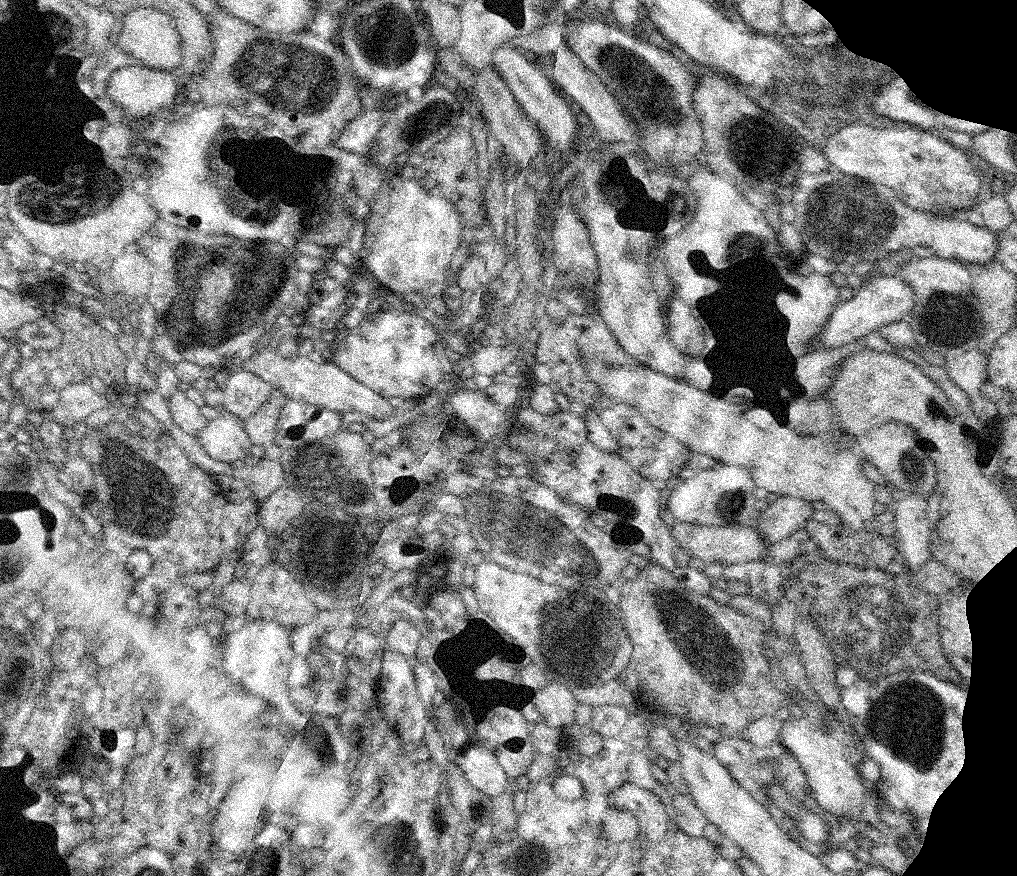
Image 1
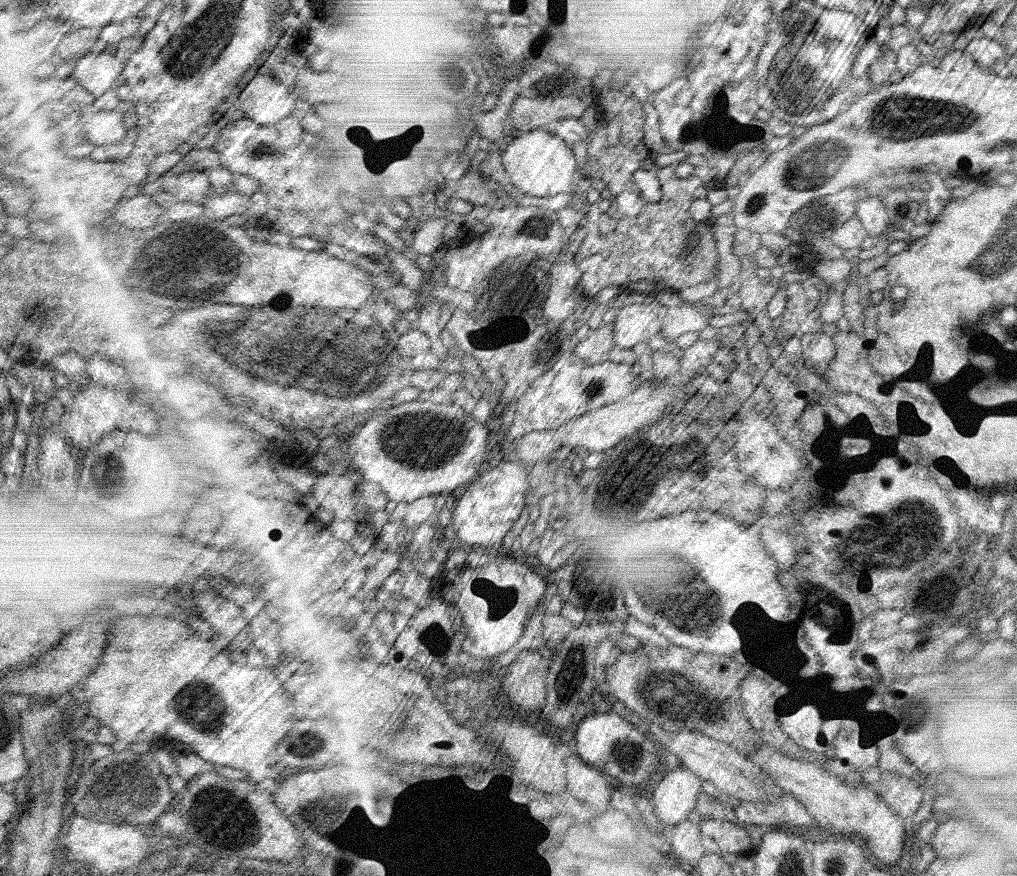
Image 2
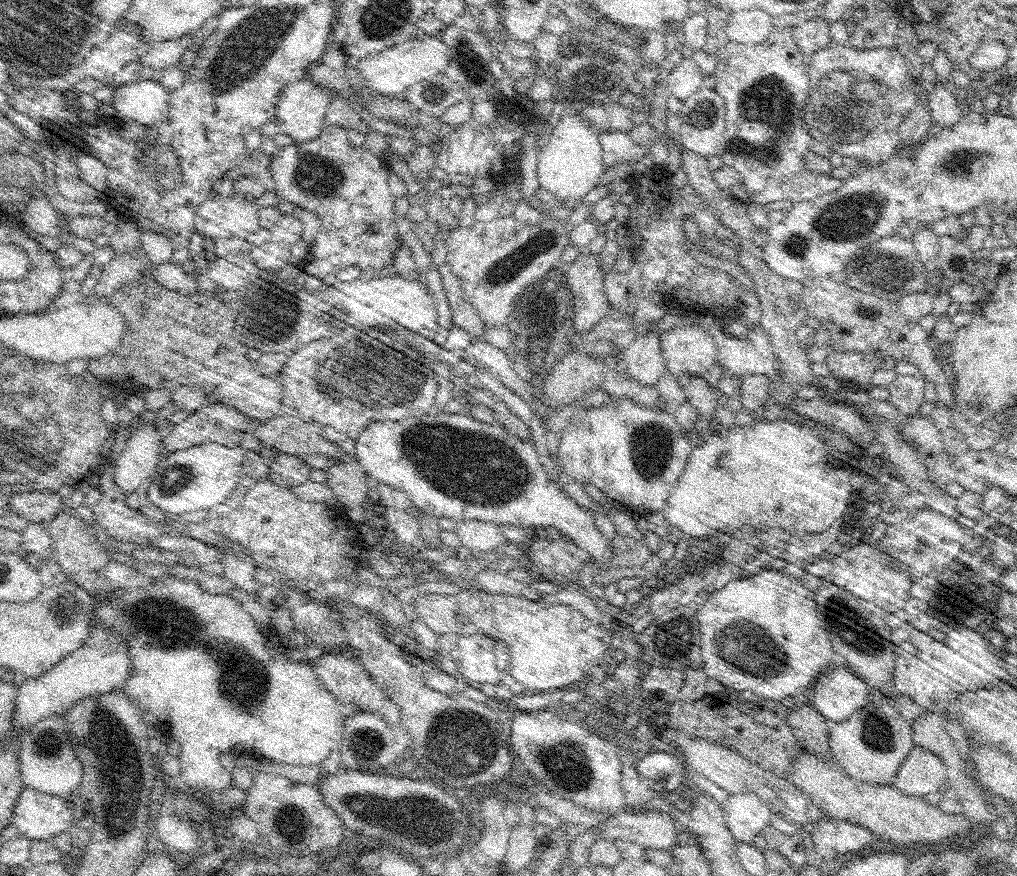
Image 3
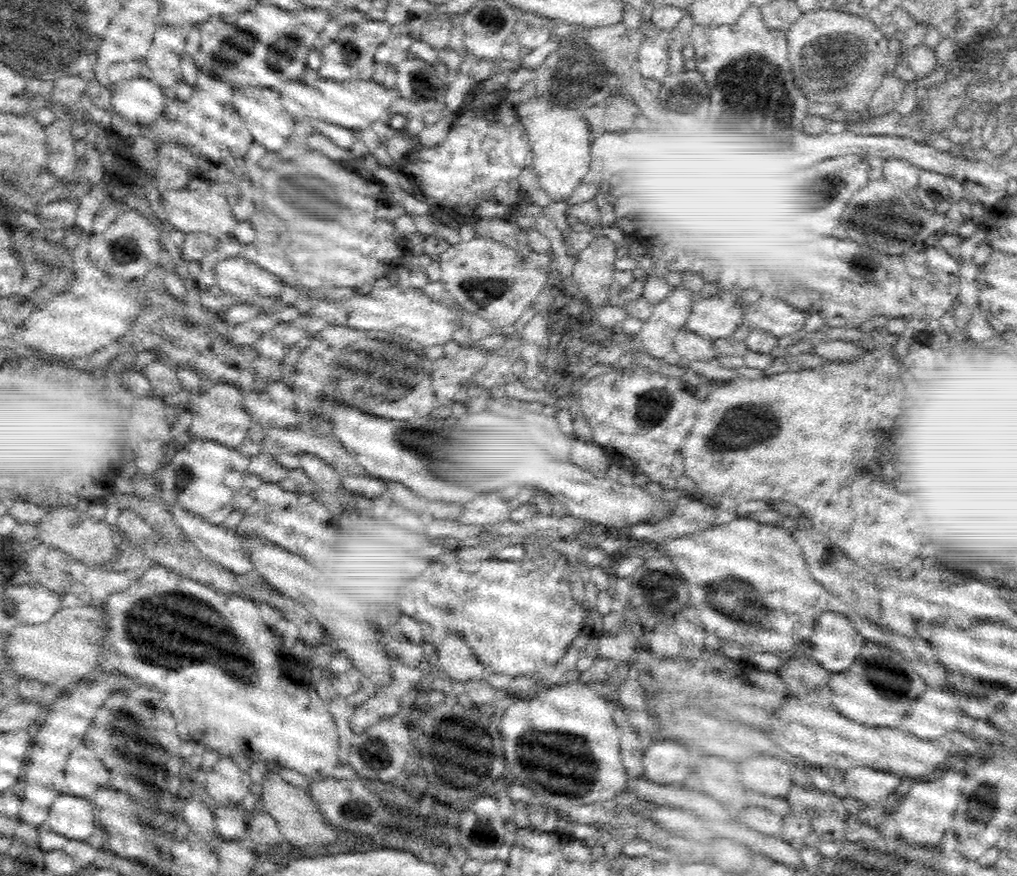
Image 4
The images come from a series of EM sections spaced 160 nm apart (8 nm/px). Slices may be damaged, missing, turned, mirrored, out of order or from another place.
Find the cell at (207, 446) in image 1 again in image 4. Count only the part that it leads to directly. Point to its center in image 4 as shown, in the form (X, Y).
(718, 317)

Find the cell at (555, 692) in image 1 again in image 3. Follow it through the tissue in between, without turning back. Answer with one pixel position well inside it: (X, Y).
(236, 217)

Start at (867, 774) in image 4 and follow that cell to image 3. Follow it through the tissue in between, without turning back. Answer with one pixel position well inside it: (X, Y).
(832, 838)

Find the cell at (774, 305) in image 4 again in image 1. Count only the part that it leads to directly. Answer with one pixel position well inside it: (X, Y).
(185, 413)

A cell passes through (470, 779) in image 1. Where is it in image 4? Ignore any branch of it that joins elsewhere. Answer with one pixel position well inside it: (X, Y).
(262, 112)

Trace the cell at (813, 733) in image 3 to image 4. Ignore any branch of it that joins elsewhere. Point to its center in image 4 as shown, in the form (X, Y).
(803, 672)

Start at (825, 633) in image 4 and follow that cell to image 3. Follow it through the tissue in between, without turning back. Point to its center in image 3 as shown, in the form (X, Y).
(839, 691)

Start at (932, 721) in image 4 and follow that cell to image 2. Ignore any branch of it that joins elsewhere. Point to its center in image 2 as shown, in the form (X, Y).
(853, 743)

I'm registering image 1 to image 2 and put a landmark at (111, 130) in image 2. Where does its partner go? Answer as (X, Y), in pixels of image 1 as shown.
(617, 817)

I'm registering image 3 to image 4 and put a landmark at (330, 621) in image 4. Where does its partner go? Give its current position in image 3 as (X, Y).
(323, 608)

